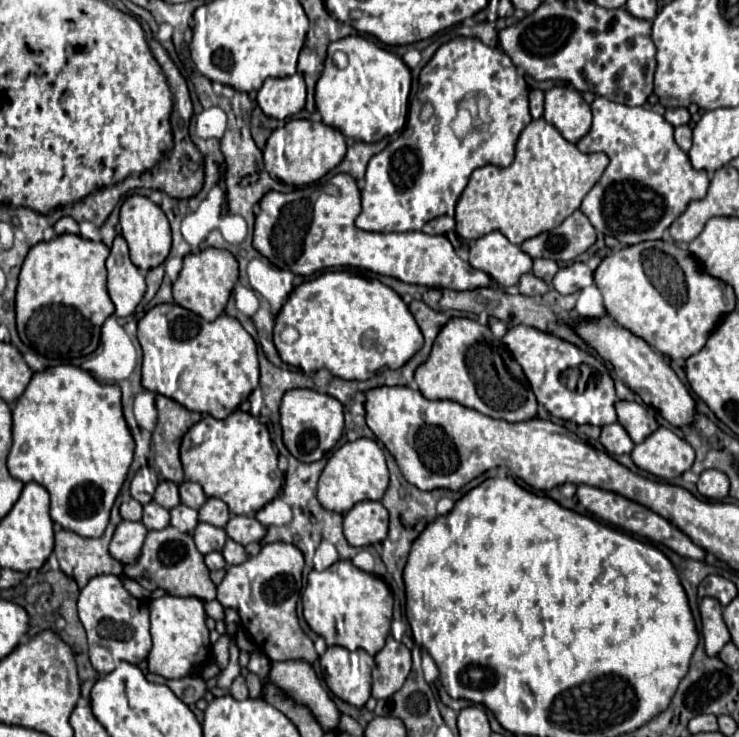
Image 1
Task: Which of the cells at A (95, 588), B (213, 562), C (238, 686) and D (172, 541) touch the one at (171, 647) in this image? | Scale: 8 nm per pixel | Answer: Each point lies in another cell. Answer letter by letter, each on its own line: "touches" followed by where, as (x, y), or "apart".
A: touches (149, 629)
B: apart
C: apart
D: touches (186, 596)

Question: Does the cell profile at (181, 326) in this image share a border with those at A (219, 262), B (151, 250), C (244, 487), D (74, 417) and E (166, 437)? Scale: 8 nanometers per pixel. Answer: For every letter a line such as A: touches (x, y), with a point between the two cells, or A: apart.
A: touches (197, 313)
B: apart
C: touches (217, 417)
D: apart
E: touches (178, 403)

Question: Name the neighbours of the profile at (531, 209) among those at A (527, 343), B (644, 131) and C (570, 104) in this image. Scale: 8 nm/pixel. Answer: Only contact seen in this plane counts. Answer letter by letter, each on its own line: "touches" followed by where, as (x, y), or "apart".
A: apart
B: touches (602, 172)
C: touches (558, 130)

